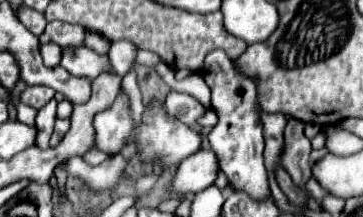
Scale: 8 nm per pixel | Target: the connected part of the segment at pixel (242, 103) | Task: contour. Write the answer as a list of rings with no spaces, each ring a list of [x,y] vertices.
[[[213,49],[205,57],[203,79],[213,93],[213,111],[219,117],[219,123],[211,129],[207,139],[221,159],[221,171],[229,177],[233,189],[241,189],[253,199],[267,197],[271,191],[263,165],[263,123],[257,101],[257,77],[245,77],[237,71],[237,65],[233,65],[233,59],[225,51]]]

